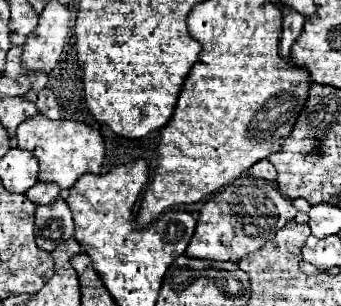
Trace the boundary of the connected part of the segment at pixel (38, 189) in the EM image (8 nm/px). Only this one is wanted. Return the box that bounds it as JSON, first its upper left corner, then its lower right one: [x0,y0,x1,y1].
[28,182,62,204]

